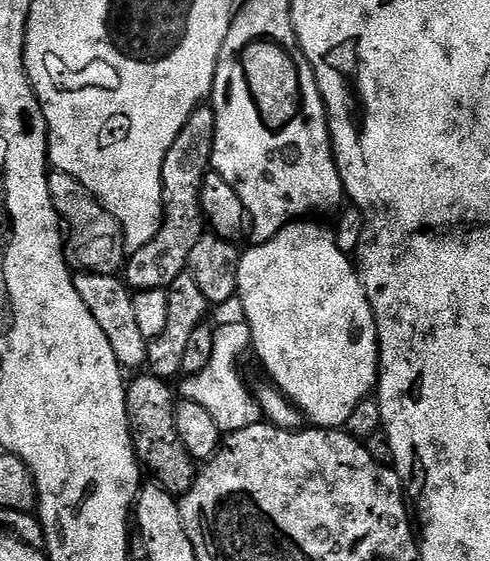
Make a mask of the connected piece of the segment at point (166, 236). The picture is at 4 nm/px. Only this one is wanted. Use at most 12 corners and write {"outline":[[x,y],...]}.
{"outline":[[200,106],[163,163],[163,224],[130,253],[135,292],[170,288],[205,235],[215,110]]}

